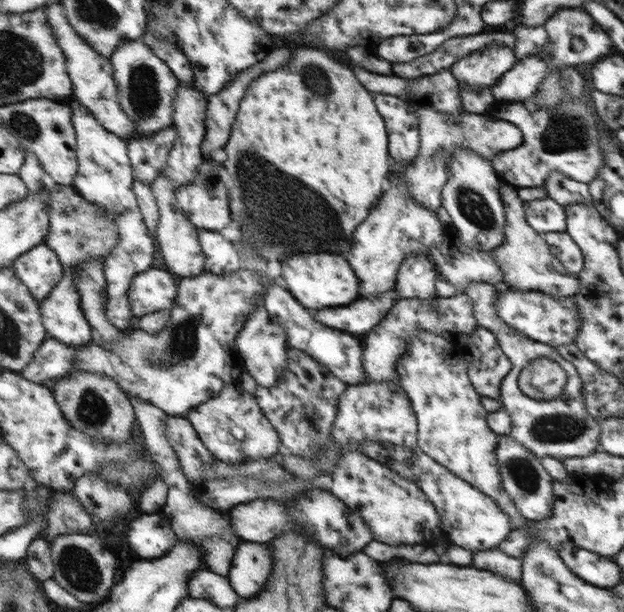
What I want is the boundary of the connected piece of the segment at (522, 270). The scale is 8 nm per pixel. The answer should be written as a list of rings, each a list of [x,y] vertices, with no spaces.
[[[502,181],[499,183],[499,195],[502,209],[504,209],[503,242],[502,245],[496,246],[492,252],[493,256],[495,256],[495,262],[500,266],[500,271],[504,272],[504,285],[506,285],[507,289],[512,291],[535,291],[547,294],[552,298],[562,298],[578,292],[580,288],[578,276],[568,272],[567,268],[562,265],[555,254],[552,254],[546,240],[534,232],[526,223],[522,206],[523,200],[519,198],[516,188]]]

